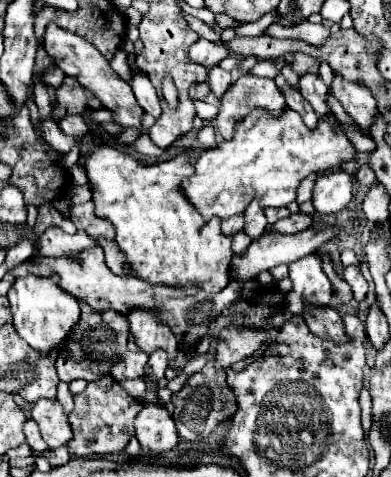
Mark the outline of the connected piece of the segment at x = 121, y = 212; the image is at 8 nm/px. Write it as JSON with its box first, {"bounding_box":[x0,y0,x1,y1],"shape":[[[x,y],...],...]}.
{"bounding_box":[80,137,232,293],"shape":[[[80,137],[80,141],[82,165],[94,191],[92,201],[96,205],[96,215],[114,225],[116,245],[124,253],[124,263],[126,269],[132,271],[132,277],[152,285],[182,289],[200,287],[208,293],[218,293],[232,281],[232,239],[220,233],[220,219],[214,217],[206,223],[194,205],[182,197],[180,183],[184,177],[192,175],[188,153],[144,167],[114,145],[94,145],[92,137]]]}

